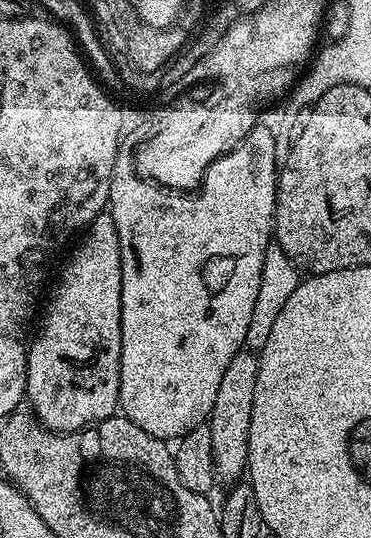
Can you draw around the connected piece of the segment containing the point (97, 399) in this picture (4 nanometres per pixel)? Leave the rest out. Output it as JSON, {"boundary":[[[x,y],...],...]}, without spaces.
{"boundary":[[[108,212],[96,214],[87,227],[85,239],[61,270],[49,303],[45,306],[45,319],[37,339],[28,343],[29,363],[25,392],[32,413],[41,421],[42,427],[56,434],[70,434],[72,430],[83,430],[98,422],[114,417],[118,413],[119,372],[121,371],[121,285],[123,268],[119,252],[119,236],[115,232],[115,220]]]}

